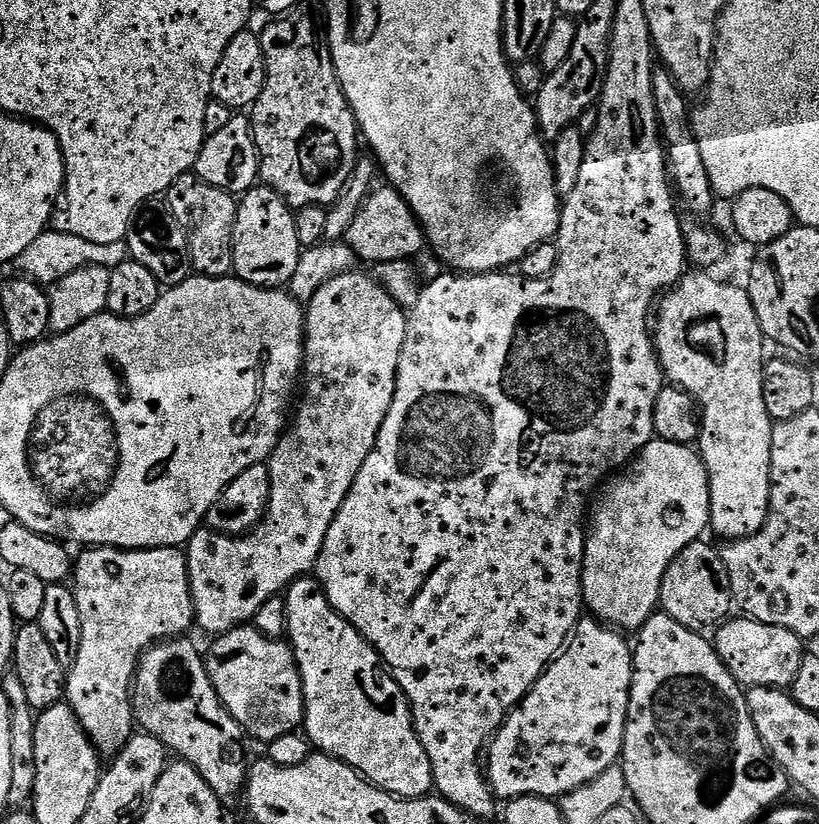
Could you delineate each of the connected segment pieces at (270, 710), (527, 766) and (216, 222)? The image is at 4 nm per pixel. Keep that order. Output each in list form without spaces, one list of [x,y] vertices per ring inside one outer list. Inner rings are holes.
[[[255,626],[235,628],[215,637],[211,642],[212,649],[207,649],[206,652],[210,682],[214,682],[214,690],[228,713],[243,726],[245,733],[253,741],[256,739],[267,742],[282,738],[282,734],[295,732],[303,725],[304,687],[300,681],[300,667],[296,665],[296,653],[293,652],[291,643],[283,639],[272,639]]]
[[[595,618],[581,619],[564,651],[537,678],[527,696],[508,713],[504,725],[486,748],[486,775],[493,793],[501,801],[519,796],[559,798],[598,778],[598,774],[621,759],[632,685],[633,649],[619,635],[623,636],[615,627]]]
[[[195,174],[179,176],[168,187],[166,193],[168,208],[178,218],[182,230],[186,230],[186,238],[190,242],[193,269],[202,276],[226,276],[233,271],[232,239],[234,238],[234,222],[236,221],[237,197],[226,190],[218,190],[218,186],[210,186],[203,178]]]

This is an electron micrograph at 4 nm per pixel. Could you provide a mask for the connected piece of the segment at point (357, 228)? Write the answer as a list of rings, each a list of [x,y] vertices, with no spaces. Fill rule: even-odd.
[[[391,186],[377,187],[369,192],[364,205],[358,210],[354,222],[350,222],[350,230],[346,243],[352,247],[359,261],[373,266],[399,260],[412,260],[420,251],[425,251],[424,228],[418,222],[410,206]],[[380,188],[380,189],[379,189]]]

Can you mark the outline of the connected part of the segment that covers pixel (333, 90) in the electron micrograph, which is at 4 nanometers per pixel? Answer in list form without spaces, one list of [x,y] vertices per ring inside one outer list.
[[[308,8],[295,12],[281,15],[259,33],[268,77],[262,94],[251,109],[250,119],[252,137],[256,139],[256,153],[260,156],[259,179],[284,197],[293,209],[299,210],[312,205],[330,206],[340,197],[341,190],[356,169],[358,129],[352,107],[336,77],[321,13],[319,16]]]

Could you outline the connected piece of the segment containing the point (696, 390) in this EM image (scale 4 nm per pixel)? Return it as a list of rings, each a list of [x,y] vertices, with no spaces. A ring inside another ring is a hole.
[[[692,270],[680,277],[679,282],[663,293],[658,304],[658,311],[654,316],[654,343],[656,354],[660,357],[660,366],[664,370],[664,375],[675,387],[684,389],[696,399],[696,403],[702,413],[700,417],[700,438],[698,441],[698,451],[701,460],[704,461],[708,471],[708,485],[710,486],[710,521],[711,531],[717,532],[720,536],[725,536],[725,541],[733,540],[747,541],[762,526],[768,517],[768,507],[770,506],[770,490],[772,489],[772,463],[770,462],[770,450],[772,449],[772,429],[774,421],[770,414],[766,412],[766,405],[763,398],[763,370],[766,363],[764,356],[764,344],[766,337],[764,331],[760,329],[758,314],[754,310],[752,300],[743,287],[736,284],[727,284],[724,280],[715,280],[712,274],[704,270]]]

